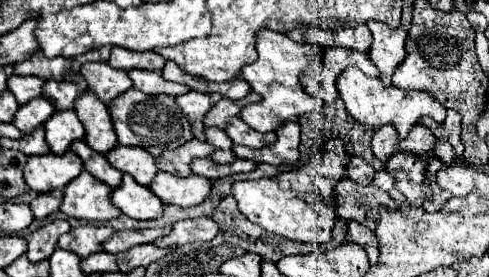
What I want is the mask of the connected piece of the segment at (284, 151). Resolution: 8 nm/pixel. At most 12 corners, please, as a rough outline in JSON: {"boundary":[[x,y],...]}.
{"boundary":[[286,122],[276,142],[254,150],[234,146],[238,158],[292,166],[298,160],[300,124]]}

